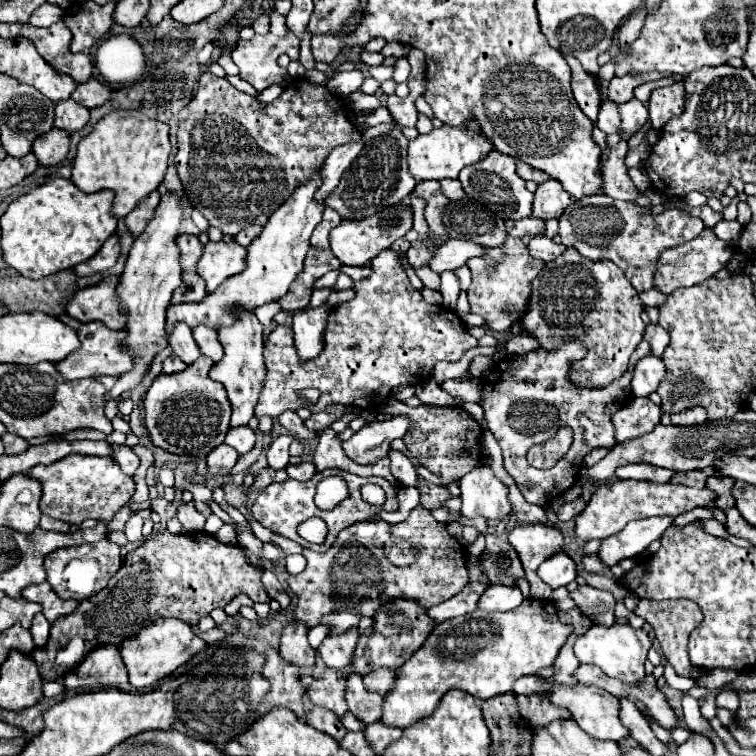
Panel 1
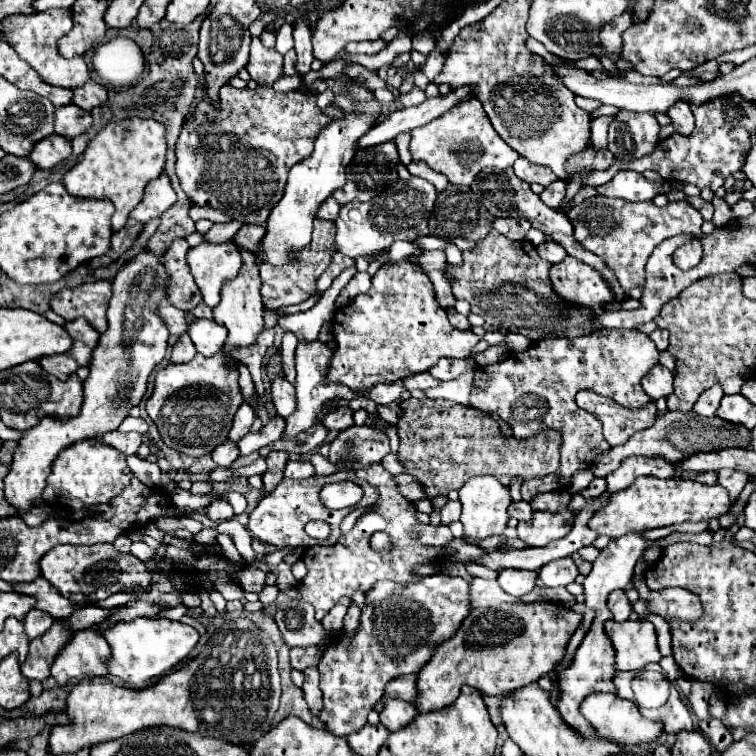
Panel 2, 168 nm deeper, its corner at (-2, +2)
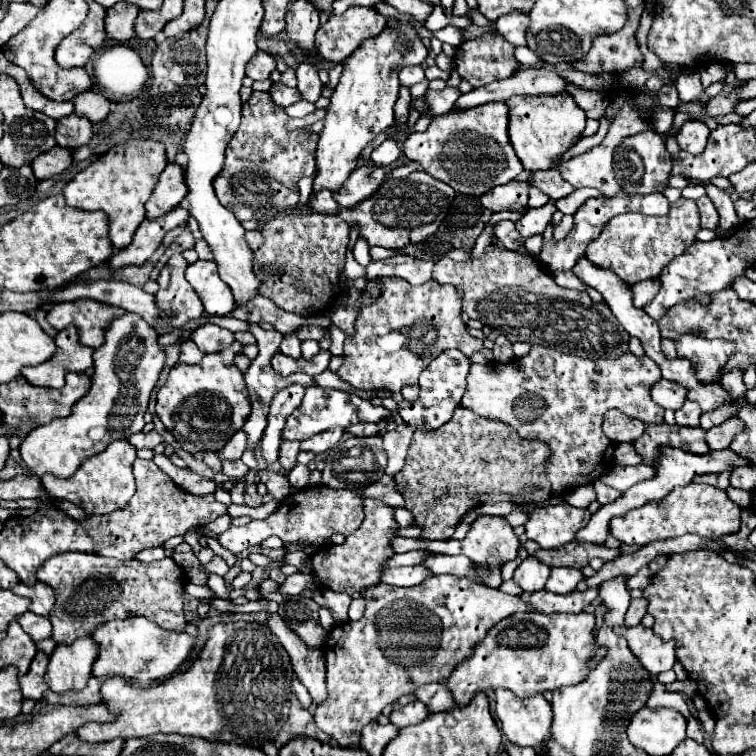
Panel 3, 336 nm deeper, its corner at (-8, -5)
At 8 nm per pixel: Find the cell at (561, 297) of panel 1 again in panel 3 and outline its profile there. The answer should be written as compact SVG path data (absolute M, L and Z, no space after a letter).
M560 271L560 273L554 273L554 281L562 287L568 287L568 289L578 289L578 291L586 291L588 285L574 273L574 271Z

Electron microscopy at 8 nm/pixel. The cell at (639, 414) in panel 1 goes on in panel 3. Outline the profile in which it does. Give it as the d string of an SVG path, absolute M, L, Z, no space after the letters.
M610 409L604 413L604 433L614 443L632 443L646 431L646 423L640 419L632 419L618 409Z

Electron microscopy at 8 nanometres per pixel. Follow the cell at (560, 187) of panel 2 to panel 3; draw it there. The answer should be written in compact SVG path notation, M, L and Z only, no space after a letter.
M548 201L542 207L530 207L518 221L516 221L516 229L520 229L522 237L530 237L534 233L544 233L544 229L548 227L548 223L552 221L552 215L556 211L556 203Z

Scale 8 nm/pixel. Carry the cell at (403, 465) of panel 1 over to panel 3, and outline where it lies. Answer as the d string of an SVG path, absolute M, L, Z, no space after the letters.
M398 425L394 431L386 431L382 435L384 449L388 453L386 475L394 477L404 467L404 459L406 459L406 451L408 451L408 445L412 441L412 435L414 435L412 425Z

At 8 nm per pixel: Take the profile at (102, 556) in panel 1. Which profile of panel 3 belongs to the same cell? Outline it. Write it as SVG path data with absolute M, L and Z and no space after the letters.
M62 553L60 557L50 557L38 573L38 581L48 583L56 593L56 605L52 607L50 621L52 621L52 639L56 643L72 643L78 637L92 635L92 631L112 619L126 619L130 613L140 615L156 623L166 631L184 631L186 617L182 613L182 587L184 587L184 569L174 563L172 557L154 563L140 563L136 559L120 561L102 555L90 553Z

